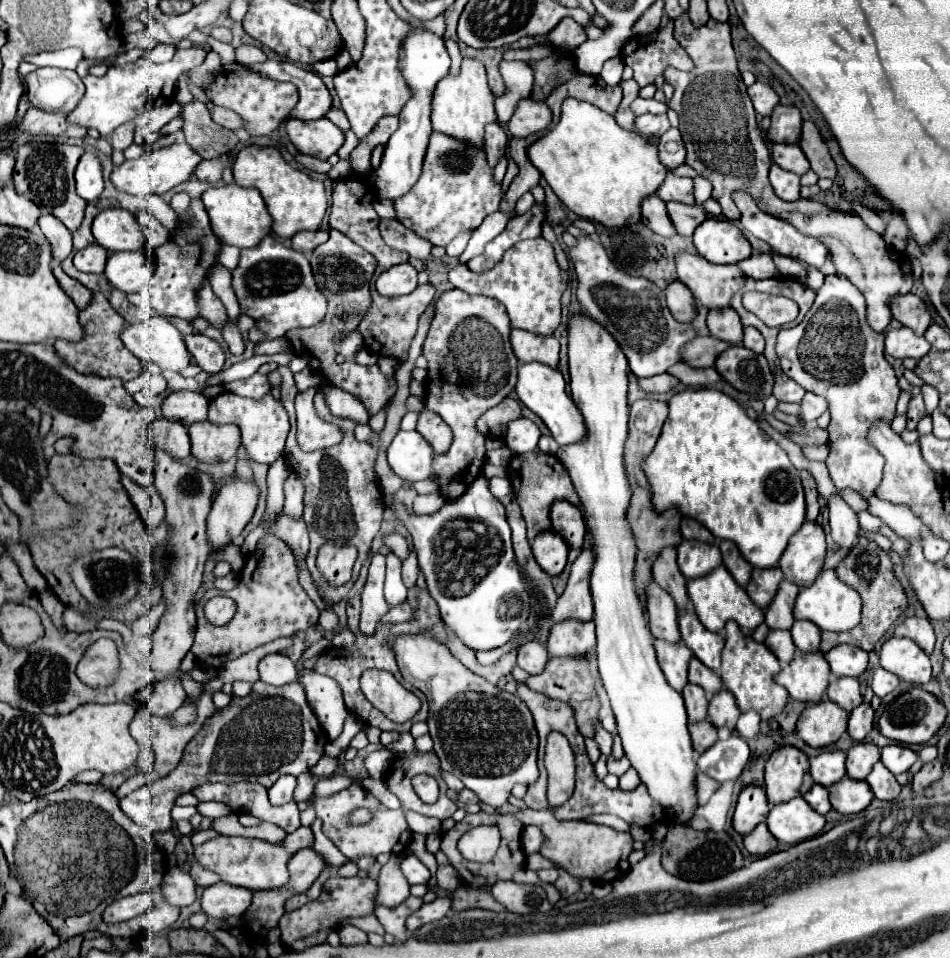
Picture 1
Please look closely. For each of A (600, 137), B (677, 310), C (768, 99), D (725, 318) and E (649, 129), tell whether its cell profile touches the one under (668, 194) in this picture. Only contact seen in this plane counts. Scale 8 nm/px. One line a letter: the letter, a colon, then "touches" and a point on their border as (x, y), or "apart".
A: touches (662, 182)
B: apart
C: apart
D: apart
E: apart

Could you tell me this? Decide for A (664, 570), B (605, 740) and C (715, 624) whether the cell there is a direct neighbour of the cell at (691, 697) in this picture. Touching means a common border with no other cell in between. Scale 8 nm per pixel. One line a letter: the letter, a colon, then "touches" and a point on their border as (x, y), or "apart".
A: apart
B: apart
C: apart

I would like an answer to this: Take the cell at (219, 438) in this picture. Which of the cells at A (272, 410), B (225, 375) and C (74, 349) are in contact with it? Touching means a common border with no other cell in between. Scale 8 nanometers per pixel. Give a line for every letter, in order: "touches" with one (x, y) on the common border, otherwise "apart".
A: touches (228, 423)
B: apart
C: apart

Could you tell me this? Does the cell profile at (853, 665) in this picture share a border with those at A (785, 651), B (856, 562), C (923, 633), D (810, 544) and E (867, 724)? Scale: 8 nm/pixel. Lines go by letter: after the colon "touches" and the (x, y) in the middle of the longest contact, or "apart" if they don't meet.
A: apart
B: touches (847, 644)
C: apart
D: apart
E: apart

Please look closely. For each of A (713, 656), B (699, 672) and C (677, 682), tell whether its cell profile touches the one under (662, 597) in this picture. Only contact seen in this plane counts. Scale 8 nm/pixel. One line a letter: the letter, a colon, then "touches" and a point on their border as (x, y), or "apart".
A: touches (678, 626)
B: apart
C: touches (668, 640)

